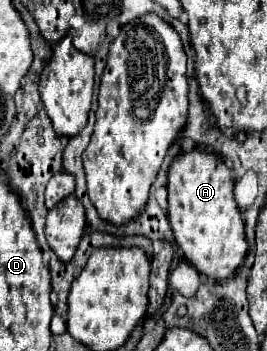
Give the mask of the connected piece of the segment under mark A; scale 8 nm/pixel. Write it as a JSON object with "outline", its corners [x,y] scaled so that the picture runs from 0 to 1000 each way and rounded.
{"outline":[[[719,427],[674,439],[629,490],[629,627],[682,712],[749,781],[787,798],[846,798],[914,752],[929,689],[914,672],[914,627],[876,570],[869,484],[824,456],[816,439]]]}

